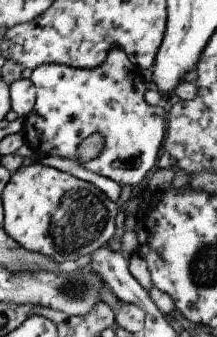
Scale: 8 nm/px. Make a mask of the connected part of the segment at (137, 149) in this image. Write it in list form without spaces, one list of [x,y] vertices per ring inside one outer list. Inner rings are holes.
[[[112,49],[108,56],[96,69],[78,69],[64,64],[40,64],[32,70],[29,77],[35,89],[35,102],[32,112],[27,114],[21,128],[26,144],[38,158],[62,157],[70,161],[76,159],[76,147],[93,133],[98,133],[104,139],[104,147],[98,157],[82,161],[80,165],[86,171],[107,177],[121,185],[131,187],[134,192],[149,177],[155,169],[157,158],[162,152],[162,141],[165,133],[166,110],[164,104],[152,106],[144,101],[144,80],[140,68],[126,59],[120,49]]]

